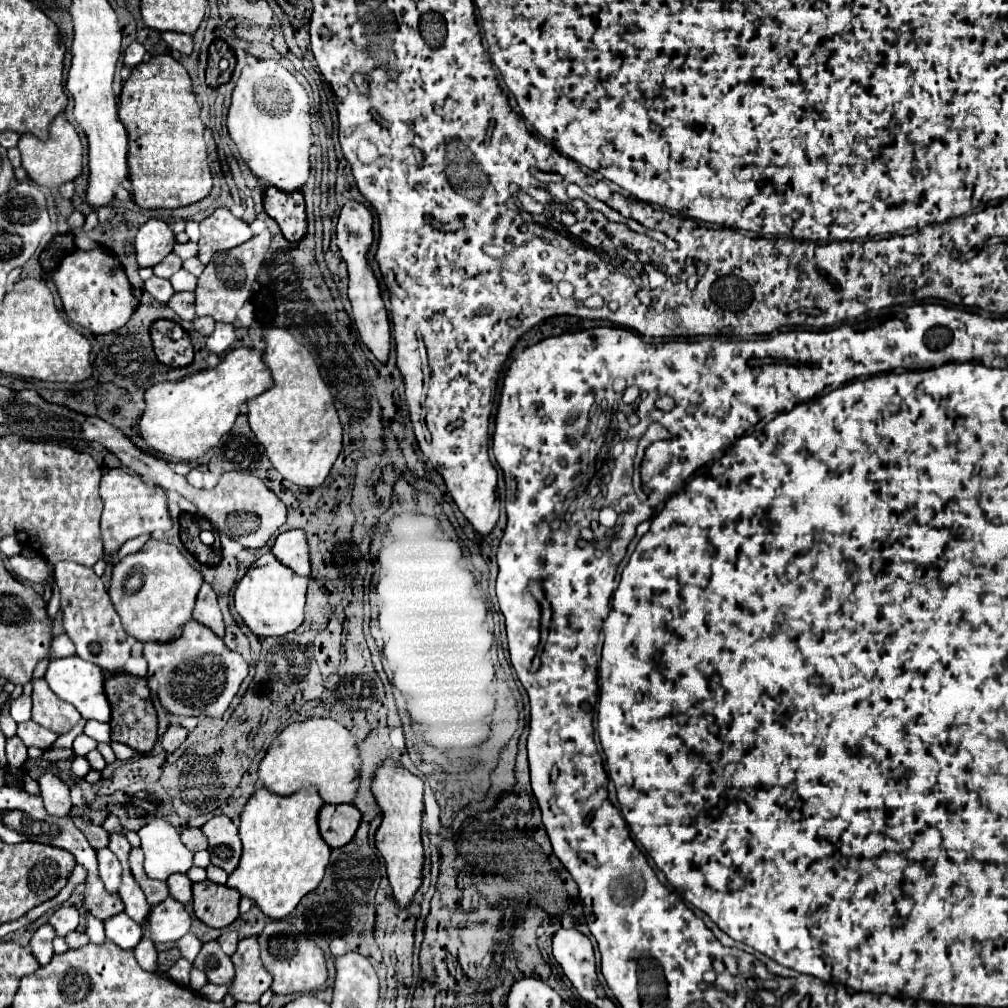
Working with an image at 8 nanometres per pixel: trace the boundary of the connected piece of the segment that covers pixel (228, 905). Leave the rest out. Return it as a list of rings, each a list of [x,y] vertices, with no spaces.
[[[211,880],[193,884],[193,910],[195,916],[211,928],[225,928],[239,916],[241,894],[229,886]]]

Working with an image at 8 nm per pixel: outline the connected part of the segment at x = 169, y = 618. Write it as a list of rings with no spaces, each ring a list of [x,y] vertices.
[[[149,540],[143,550],[129,554],[115,564],[109,596],[129,636],[139,642],[171,642],[191,620],[201,584],[201,572],[187,562],[177,546]]]

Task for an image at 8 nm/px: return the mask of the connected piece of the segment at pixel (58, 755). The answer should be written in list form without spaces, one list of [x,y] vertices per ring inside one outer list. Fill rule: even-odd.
[[[49,748],[43,752],[43,758],[51,760],[51,762],[69,760],[69,758],[73,758],[73,748]]]

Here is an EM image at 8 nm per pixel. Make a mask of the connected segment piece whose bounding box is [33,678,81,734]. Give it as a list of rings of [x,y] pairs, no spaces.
[[[39,678],[33,680],[33,720],[55,730],[57,734],[65,734],[81,720],[81,714],[75,710],[75,706],[57,698],[57,694],[47,686],[45,678]]]

